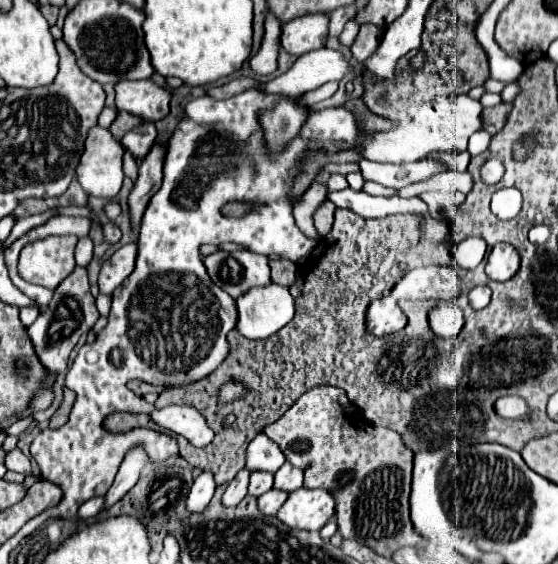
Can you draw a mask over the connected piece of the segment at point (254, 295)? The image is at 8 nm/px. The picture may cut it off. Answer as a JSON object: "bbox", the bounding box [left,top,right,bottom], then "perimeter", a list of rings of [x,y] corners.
{"bbox":[237,285,295,339],"perimeter":[[[283,285],[253,287],[237,299],[237,329],[247,339],[267,339],[285,327],[295,313],[293,297]]]}

